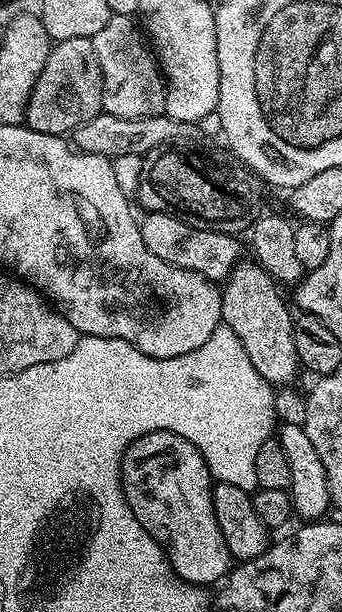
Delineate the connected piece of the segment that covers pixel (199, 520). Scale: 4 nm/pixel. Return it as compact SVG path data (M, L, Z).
M158 429L132 442L122 457L122 494L140 527L144 527L144 531L148 531L148 535L165 549L174 572L190 585L210 587L213 581L221 582L229 574L232 558L216 523L210 469L200 450L188 443L188 439Z

